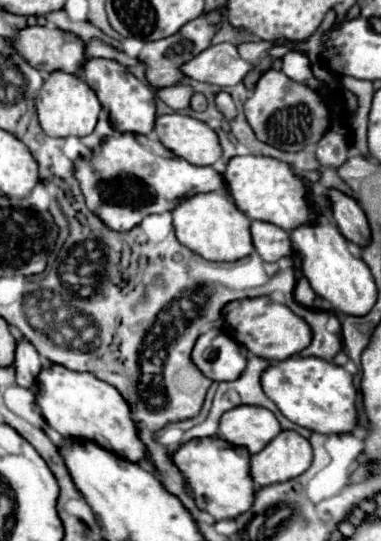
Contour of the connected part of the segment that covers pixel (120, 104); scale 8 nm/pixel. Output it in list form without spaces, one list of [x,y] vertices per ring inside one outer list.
[[[86,59],[82,65],[82,75],[86,83],[96,91],[102,107],[110,115],[110,125],[120,133],[150,133],[154,129],[156,121],[156,105],[154,105],[154,93],[136,79],[124,65],[112,61],[112,59]]]

